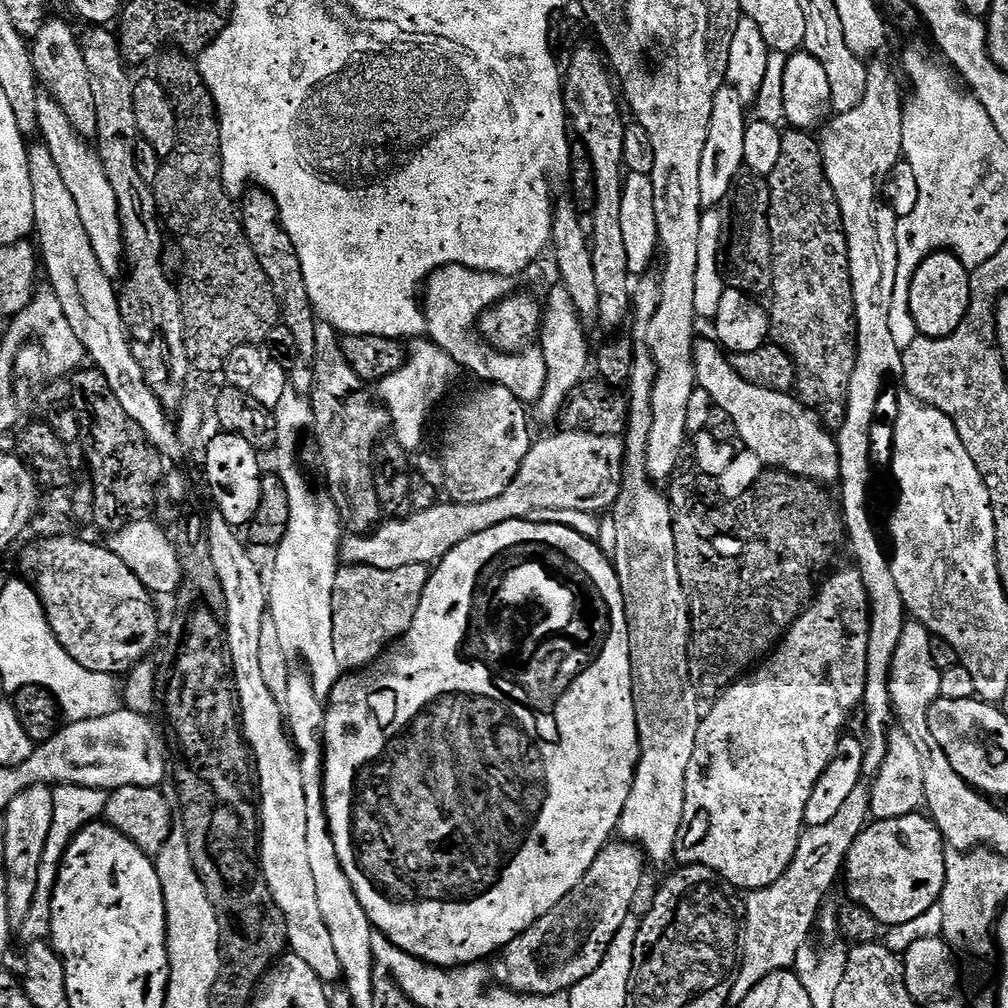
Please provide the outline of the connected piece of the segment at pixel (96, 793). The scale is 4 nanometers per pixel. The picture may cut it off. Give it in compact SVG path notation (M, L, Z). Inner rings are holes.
M73 784L57 785L54 789L54 812L50 834L46 840L45 852L42 854L39 868L39 880L35 900L23 923L20 931L26 938L25 941L47 939L52 932L52 905L53 887L56 885L57 870L60 868L61 858L68 849L69 843L85 827L103 817L109 793L105 789L78 787Z

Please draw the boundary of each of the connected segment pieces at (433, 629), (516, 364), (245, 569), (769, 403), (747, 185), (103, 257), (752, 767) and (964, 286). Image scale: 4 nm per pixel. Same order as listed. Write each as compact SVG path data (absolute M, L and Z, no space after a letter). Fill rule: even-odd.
M526 519L502 522L490 530L482 530L482 534L474 534L466 538L466 542L458 542L454 550L450 550L431 569L426 590L422 590L422 598L418 602L418 610L410 630L406 630L403 638L391 645L390 650L385 651L383 656L368 665L367 668L349 671L341 675L337 680L332 692L329 694L324 709L324 755L322 783L324 786L324 814L328 819L328 832L334 842L334 850L338 854L338 862L350 878L350 886L354 886L354 894L358 902L366 910L366 914L372 920L373 929L377 933L385 932L388 940L394 947L400 948L401 953L417 960L423 960L426 964L435 964L438 968L455 968L467 966L483 961L484 956L491 952L499 953L507 948L508 943L515 936L521 936L526 929L536 923L541 916L550 911L590 870L594 858L604 849L605 844L613 839L612 831L617 831L620 823L620 815L626 806L626 798L632 789L632 779L636 777L636 764L640 761L640 735L636 729L636 707L632 697L632 659L630 658L630 642L628 641L628 623L624 613L624 599L618 582L616 565L610 559L609 553L600 548L595 539L587 540L580 532L567 528L564 524L547 524L541 522L535 524Z
M457 264L440 268L428 278L424 290L426 334L457 367L466 368L481 383L500 385L525 404L534 404L540 399L548 377L543 353L536 348L527 349L523 354L504 353L482 342L476 344L475 328L480 317L509 295L510 284L511 279L499 273L474 271Z
M209 511L206 516L206 541L208 554L212 558L214 576L220 580L222 590L226 594L226 610L222 614L222 623L228 633L230 651L234 660L234 678L237 679L241 695L244 696L244 715L247 720L247 738L256 757L256 774L258 777L258 811L260 813L260 850L258 856L265 866L265 876L273 892L282 904L282 914L289 924L288 943L294 949L294 955L302 958L310 970L318 974L325 982L339 981L342 973L338 962L338 953L334 951L334 942L330 942L330 934L326 930L326 922L322 922L322 910L318 910L318 890L314 890L314 873L310 870L310 857L306 854L306 798L304 797L304 775L300 772L300 761L295 744L288 734L284 723L281 706L274 695L266 688L262 678L259 662L262 622L269 611L266 580L260 577L256 564L250 553L244 549L245 541L239 540L237 529L228 525L226 518L218 511Z
M697 339L693 345L693 356L695 358L695 378L697 387L700 387L711 396L713 405L720 411L726 412L734 428L748 447L751 455L759 459L760 463L772 470L783 470L794 476L804 479L815 480L817 483L831 484L840 478L840 455L837 450L835 435L824 427L823 421L815 412L805 408L797 397L791 393L766 390L765 387L754 386L746 382L733 369L729 357L725 354L723 347L713 339Z
M741 174L733 182L729 193L722 198L718 215L720 217L720 246L726 250L722 256L722 275L729 288L744 292L753 298L772 291L772 235L770 234L770 190L763 175Z
M37 95L36 124L39 139L50 150L70 195L78 205L78 215L82 218L82 226L86 226L90 246L94 246L94 254L98 254L98 266L102 266L108 276L119 277L120 267L126 264L122 222L118 214L118 198L114 198L114 189L110 186L110 178L106 178L99 154L85 137L78 134L78 130L74 130L74 126L70 126L70 118L62 114L62 106L58 106L52 96Z
M856 570L851 571L840 572L825 582L824 589L821 592L819 589L815 599L805 607L796 621L792 623L792 627L784 633L775 651L755 669L756 676L750 677L749 680L740 678L729 685L715 698L712 704L714 706L709 710L708 716L706 712L699 726L696 727L694 754L690 758L690 766L686 770L686 782L684 783L684 813L682 814L680 838L676 841L674 849L674 856L680 859L681 865L704 864L710 870L717 872L725 884L736 890L739 888L748 888L747 890L768 888L774 882L778 882L778 878L782 878L782 874L788 869L788 864L794 858L796 847L806 828L804 822L806 802L810 802L810 794L820 775L826 771L829 762L835 760L838 755L836 747L840 744L839 732L843 730L848 715L854 708L859 709L864 703L870 609L868 595L860 573Z
M950 252L932 253L931 256L924 259L922 266L918 266L918 270L910 282L910 314L914 318L917 333L929 340L941 340L950 334L954 334L954 330L958 330L962 318L966 317L967 307L970 306L970 298L971 278L969 269L964 268L960 259Z

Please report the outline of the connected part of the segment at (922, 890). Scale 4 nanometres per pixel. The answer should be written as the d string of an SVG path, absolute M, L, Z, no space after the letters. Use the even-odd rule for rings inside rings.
M912 812L909 816L893 820L877 820L869 823L850 846L842 869L843 883L848 883L849 901L863 906L874 914L874 918L884 926L895 926L914 922L914 918L926 914L942 894L946 882L946 841L931 815Z

